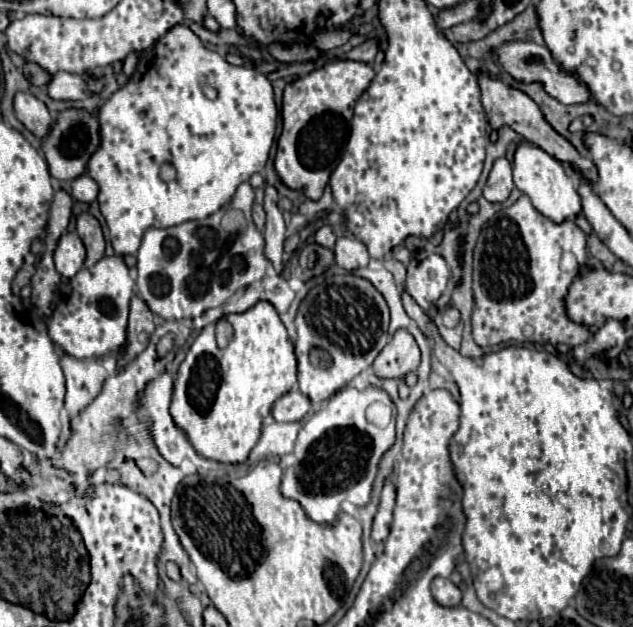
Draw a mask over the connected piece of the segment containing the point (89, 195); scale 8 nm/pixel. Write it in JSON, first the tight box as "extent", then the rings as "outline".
{"extent":[70,174,98,202],"outline":[[[88,174],[78,176],[76,180],[72,180],[70,190],[72,190],[72,196],[80,202],[92,202],[98,196],[98,184]]]}

